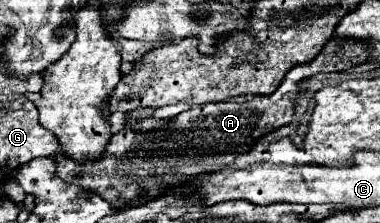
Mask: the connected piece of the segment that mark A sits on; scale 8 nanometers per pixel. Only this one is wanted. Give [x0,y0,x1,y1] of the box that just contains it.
[56,39,364,203]

